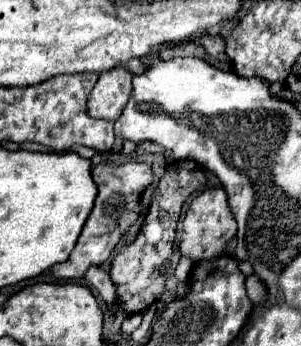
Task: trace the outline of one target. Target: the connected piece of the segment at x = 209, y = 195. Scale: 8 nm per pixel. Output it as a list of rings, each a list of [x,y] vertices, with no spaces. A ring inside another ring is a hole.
[[[222,186],[208,188],[200,192],[188,206],[186,218],[184,218],[184,234],[180,242],[180,250],[184,256],[190,256],[194,262],[200,258],[212,258],[218,254],[224,254],[226,242],[236,234],[236,220],[228,204],[228,194]]]

